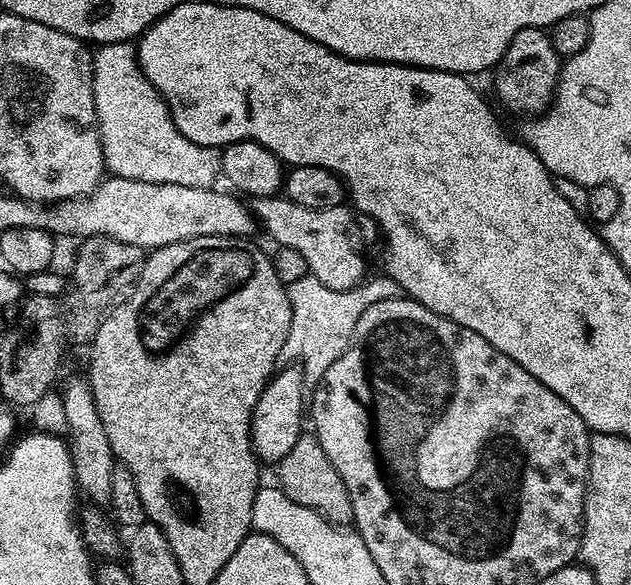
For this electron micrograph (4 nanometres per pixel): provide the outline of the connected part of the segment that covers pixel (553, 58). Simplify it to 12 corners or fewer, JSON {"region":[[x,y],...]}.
{"region":[[543,28],[520,29],[493,68],[510,111],[554,102],[563,60]]}

